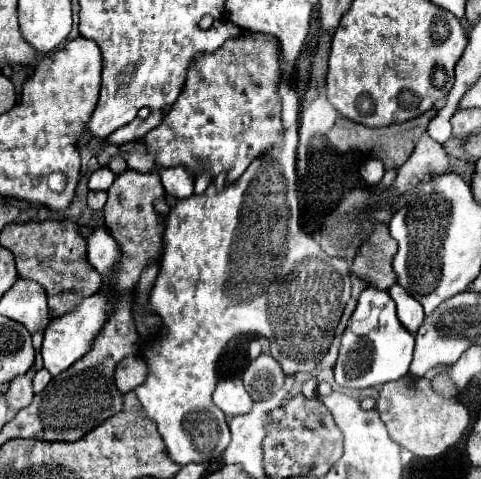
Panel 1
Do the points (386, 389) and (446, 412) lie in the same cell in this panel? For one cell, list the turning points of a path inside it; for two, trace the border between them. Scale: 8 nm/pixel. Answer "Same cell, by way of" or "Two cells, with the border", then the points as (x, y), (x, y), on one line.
Same cell, by way of (417, 401)

